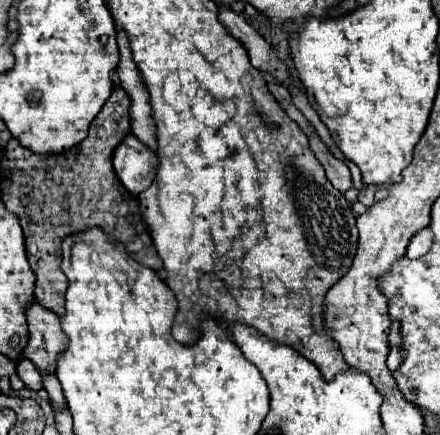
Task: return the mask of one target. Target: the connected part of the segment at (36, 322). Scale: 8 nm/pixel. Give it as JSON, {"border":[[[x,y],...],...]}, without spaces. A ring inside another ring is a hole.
{"border":[[[34,299],[26,307],[26,321],[30,329],[30,341],[22,351],[22,357],[30,359],[40,371],[54,371],[56,357],[66,345],[58,315],[52,311],[46,311]]]}

